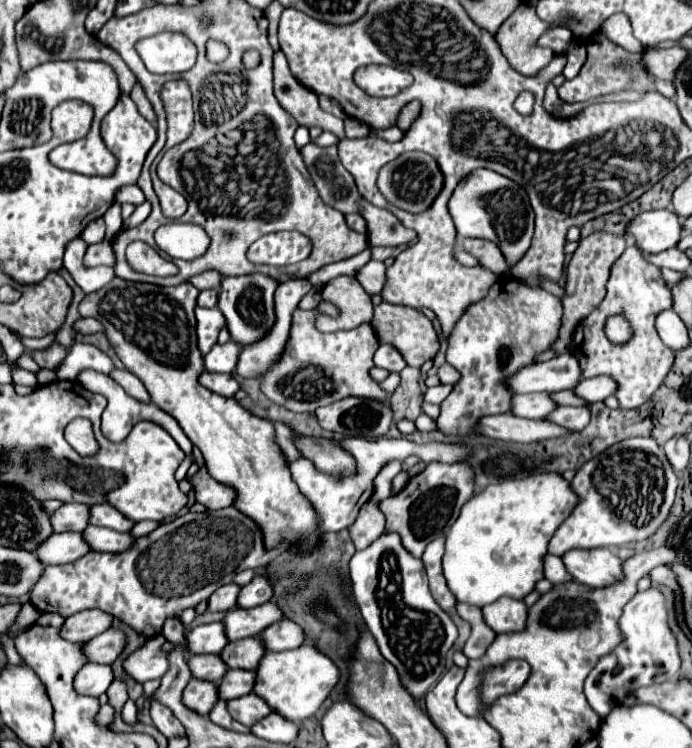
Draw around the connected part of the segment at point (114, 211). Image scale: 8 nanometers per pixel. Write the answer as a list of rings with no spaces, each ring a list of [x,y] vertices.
[[[115,203],[105,215],[103,215],[103,219],[105,219],[105,223],[107,223],[107,231],[105,231],[105,239],[113,239],[119,231],[121,231],[121,227],[123,227],[123,219],[121,219],[121,205],[119,203]]]

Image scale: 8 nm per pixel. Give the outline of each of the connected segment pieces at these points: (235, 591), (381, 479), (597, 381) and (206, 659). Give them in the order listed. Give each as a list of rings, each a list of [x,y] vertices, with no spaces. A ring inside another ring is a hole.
[[[231,583],[231,585],[223,585],[223,589],[217,589],[209,601],[207,601],[207,609],[209,611],[227,611],[227,609],[235,609],[237,607],[237,595],[239,595],[239,585]]]
[[[393,461],[393,463],[387,463],[385,469],[381,469],[381,473],[375,477],[375,497],[379,501],[383,501],[391,495],[391,481],[399,471],[401,471],[401,463]]]
[[[593,377],[593,379],[581,379],[579,385],[575,385],[573,393],[587,403],[597,403],[603,401],[605,397],[613,395],[617,389],[615,381],[611,377]]]
[[[191,655],[187,657],[187,665],[191,669],[191,677],[219,683],[227,673],[227,665],[219,655]]]

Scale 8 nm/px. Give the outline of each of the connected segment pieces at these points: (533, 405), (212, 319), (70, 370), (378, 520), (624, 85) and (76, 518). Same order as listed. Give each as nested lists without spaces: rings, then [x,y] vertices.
[[[529,393],[529,395],[515,395],[511,399],[511,413],[517,417],[527,419],[543,419],[549,415],[557,405],[551,401],[549,393]]]
[[[197,307],[195,315],[197,315],[199,349],[203,355],[207,355],[209,349],[217,343],[217,335],[225,325],[225,317],[219,309],[203,309],[203,307]]]
[[[73,343],[69,347],[69,353],[65,357],[65,361],[61,363],[61,367],[57,369],[57,377],[59,379],[67,379],[67,381],[73,381],[79,371],[83,369],[95,369],[99,373],[105,373],[109,375],[111,369],[115,369],[113,361],[103,353],[99,351],[97,347],[93,345],[87,345],[87,343]]]
[[[371,497],[371,501],[361,509],[355,523],[349,527],[351,539],[355,547],[361,551],[367,549],[375,539],[379,539],[383,531],[385,531],[385,517],[379,511],[379,501]]]
[[[595,33],[593,37],[587,39],[587,61],[585,61],[581,73],[575,79],[569,79],[559,87],[559,97],[567,103],[575,103],[575,101],[589,101],[593,97],[599,97],[605,93],[615,93],[621,89],[633,89],[637,93],[651,91],[653,83],[651,83],[647,71],[641,65],[637,65],[639,59],[641,59],[641,55],[627,53],[619,45],[611,43],[603,33]]]
[[[79,503],[61,505],[57,511],[51,513],[51,527],[53,533],[65,533],[65,531],[83,531],[89,521],[89,507]]]

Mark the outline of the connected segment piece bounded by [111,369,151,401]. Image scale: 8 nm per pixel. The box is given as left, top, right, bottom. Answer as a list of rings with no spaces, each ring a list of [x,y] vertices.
[[[115,369],[115,371],[111,373],[111,379],[115,379],[115,381],[125,389],[125,393],[127,393],[127,395],[131,395],[131,397],[135,397],[137,401],[151,401],[151,399],[149,399],[147,389],[143,387],[143,383],[141,383],[135,375],[127,373],[125,369],[123,369],[123,371]]]

